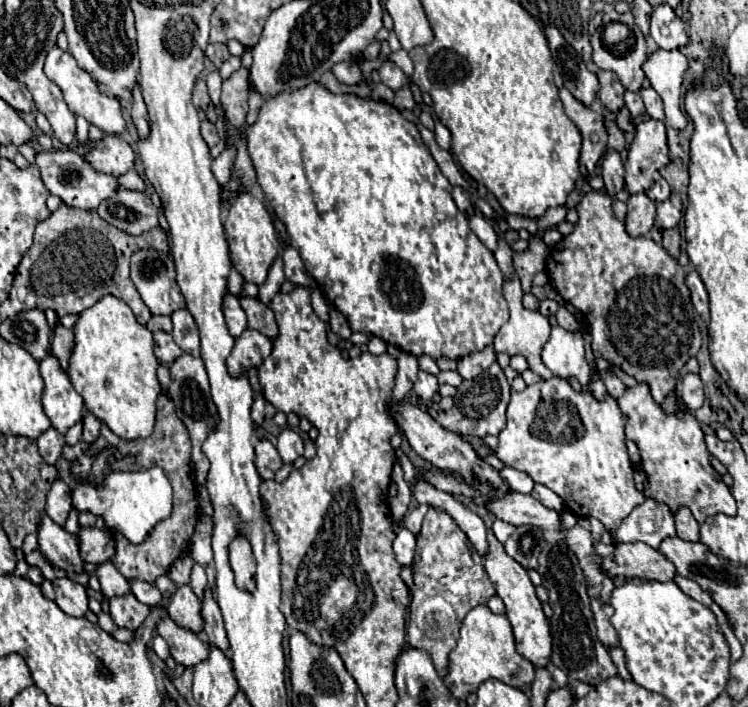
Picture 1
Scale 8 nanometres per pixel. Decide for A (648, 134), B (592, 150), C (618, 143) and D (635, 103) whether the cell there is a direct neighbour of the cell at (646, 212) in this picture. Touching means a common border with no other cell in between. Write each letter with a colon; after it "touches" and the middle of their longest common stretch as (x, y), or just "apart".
A: touches (638, 192)
B: apart
C: apart
D: apart

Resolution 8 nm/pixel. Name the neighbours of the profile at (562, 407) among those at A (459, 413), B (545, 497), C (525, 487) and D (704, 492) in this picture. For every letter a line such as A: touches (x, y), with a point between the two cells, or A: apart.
A: touches (505, 413)
B: touches (553, 492)
C: touches (523, 472)
D: touches (623, 418)

